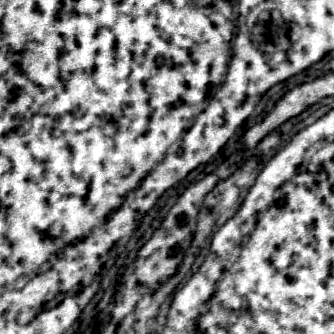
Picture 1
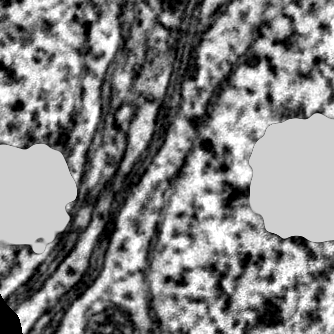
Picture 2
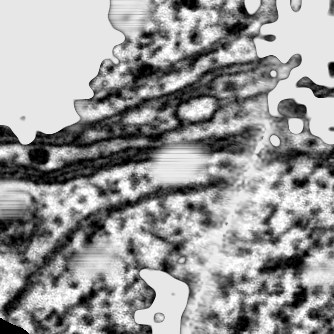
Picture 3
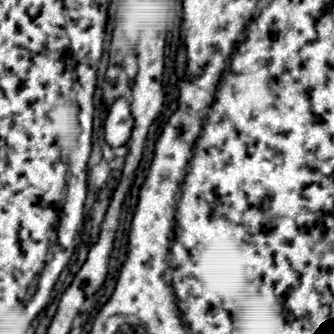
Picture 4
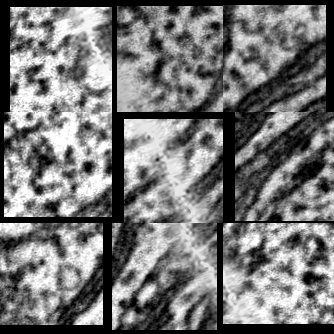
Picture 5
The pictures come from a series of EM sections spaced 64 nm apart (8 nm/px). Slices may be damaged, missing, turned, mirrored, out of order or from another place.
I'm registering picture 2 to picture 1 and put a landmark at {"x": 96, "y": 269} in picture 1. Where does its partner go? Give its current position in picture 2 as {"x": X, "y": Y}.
{"x": 200, "y": 47}

